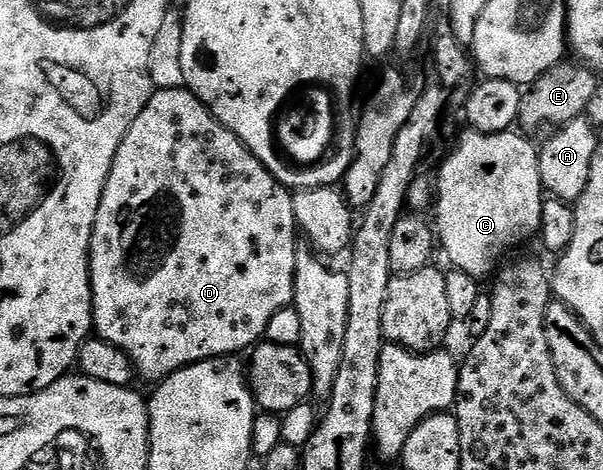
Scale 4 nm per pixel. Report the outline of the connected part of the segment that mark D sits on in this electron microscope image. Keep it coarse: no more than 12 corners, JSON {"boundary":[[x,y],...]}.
{"boundary":[[193,92],[124,134],[93,331],[161,382],[294,303],[291,189]]}

